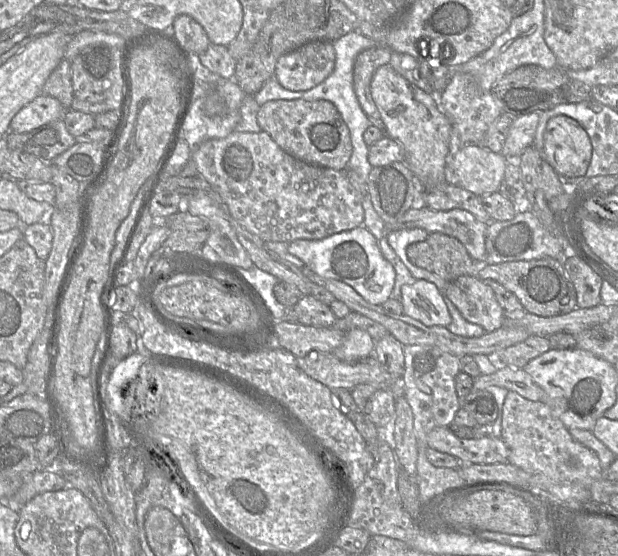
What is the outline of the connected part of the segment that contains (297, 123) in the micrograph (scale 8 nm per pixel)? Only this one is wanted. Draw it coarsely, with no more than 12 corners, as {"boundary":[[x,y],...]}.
{"boundary":[[271,100],[261,131],[287,154],[344,171],[350,130],[327,100]]}

